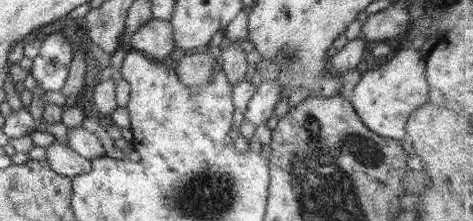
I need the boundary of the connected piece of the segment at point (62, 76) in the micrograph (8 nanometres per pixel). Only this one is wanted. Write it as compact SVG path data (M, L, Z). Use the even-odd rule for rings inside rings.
M63 31L42 37L39 54L33 59L31 74L44 91L61 90L71 68L73 50Z

